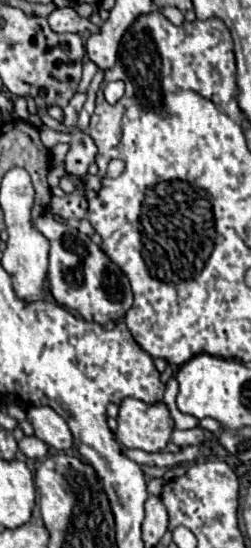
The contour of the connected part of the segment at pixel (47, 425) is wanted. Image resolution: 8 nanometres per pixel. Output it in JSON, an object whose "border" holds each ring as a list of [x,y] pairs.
{"border":[[[31,407],[27,411],[27,421],[33,425],[35,437],[45,441],[49,447],[63,451],[73,447],[73,437],[67,423],[51,407]]]}

